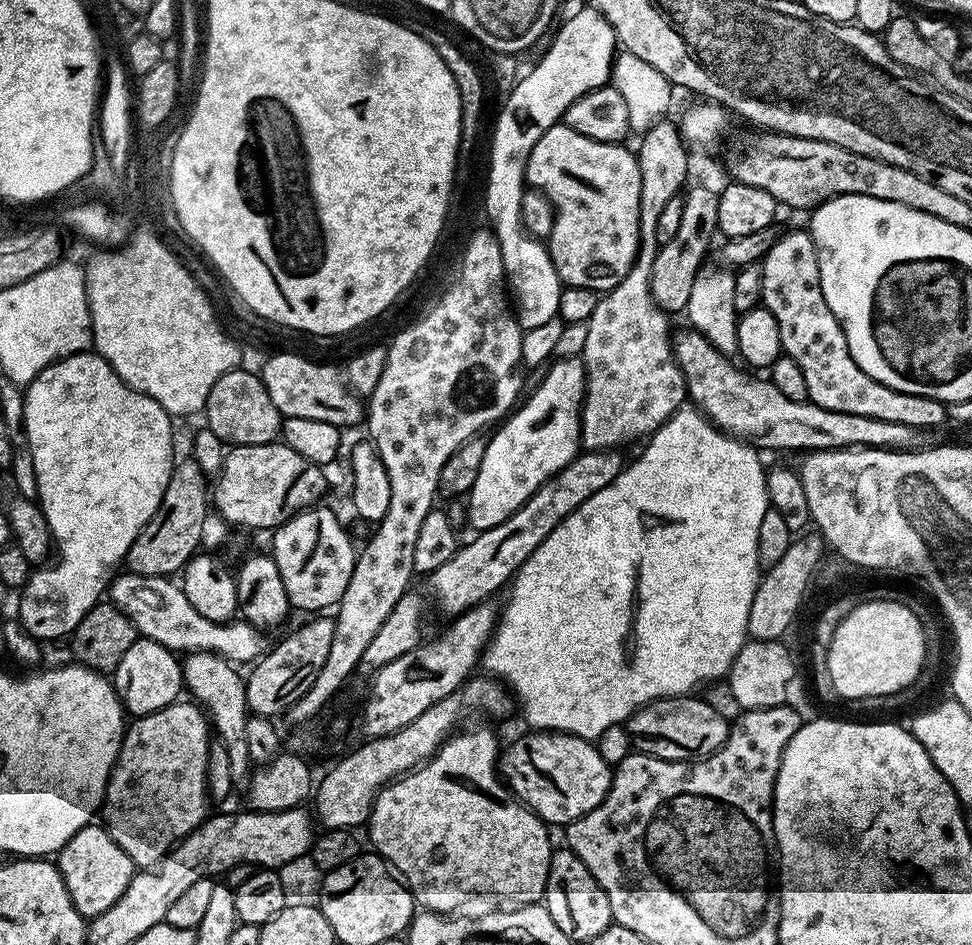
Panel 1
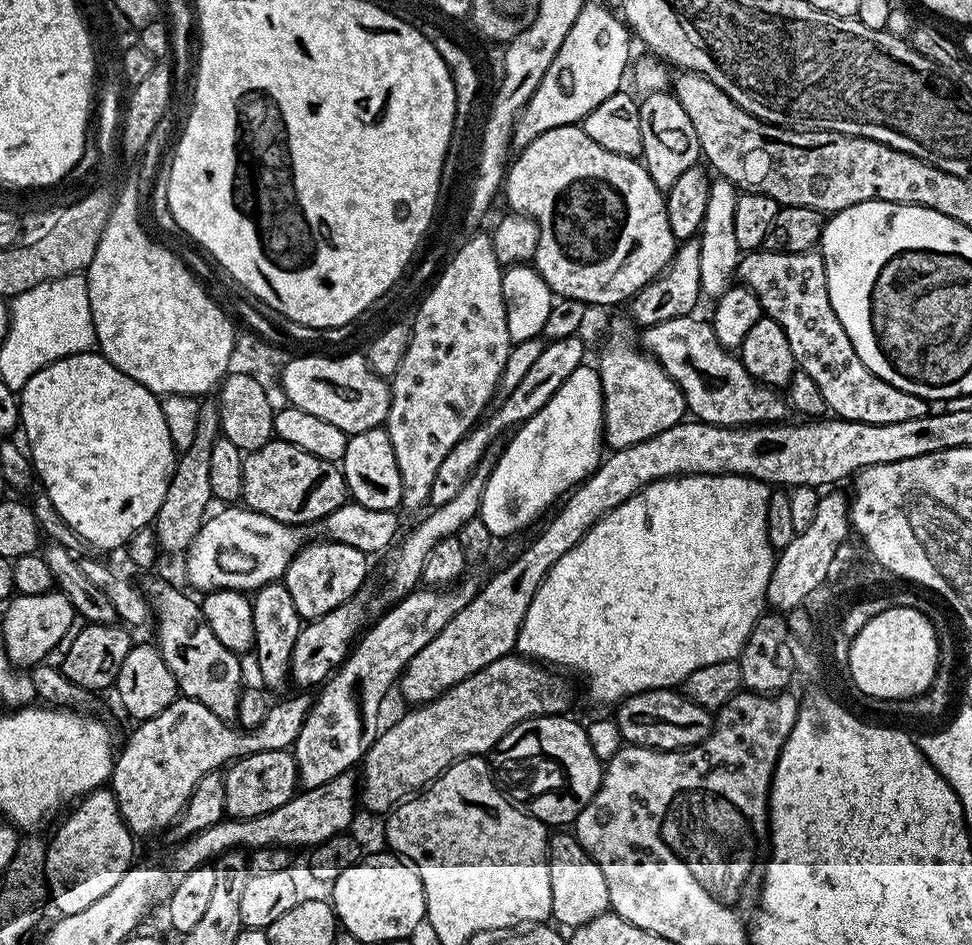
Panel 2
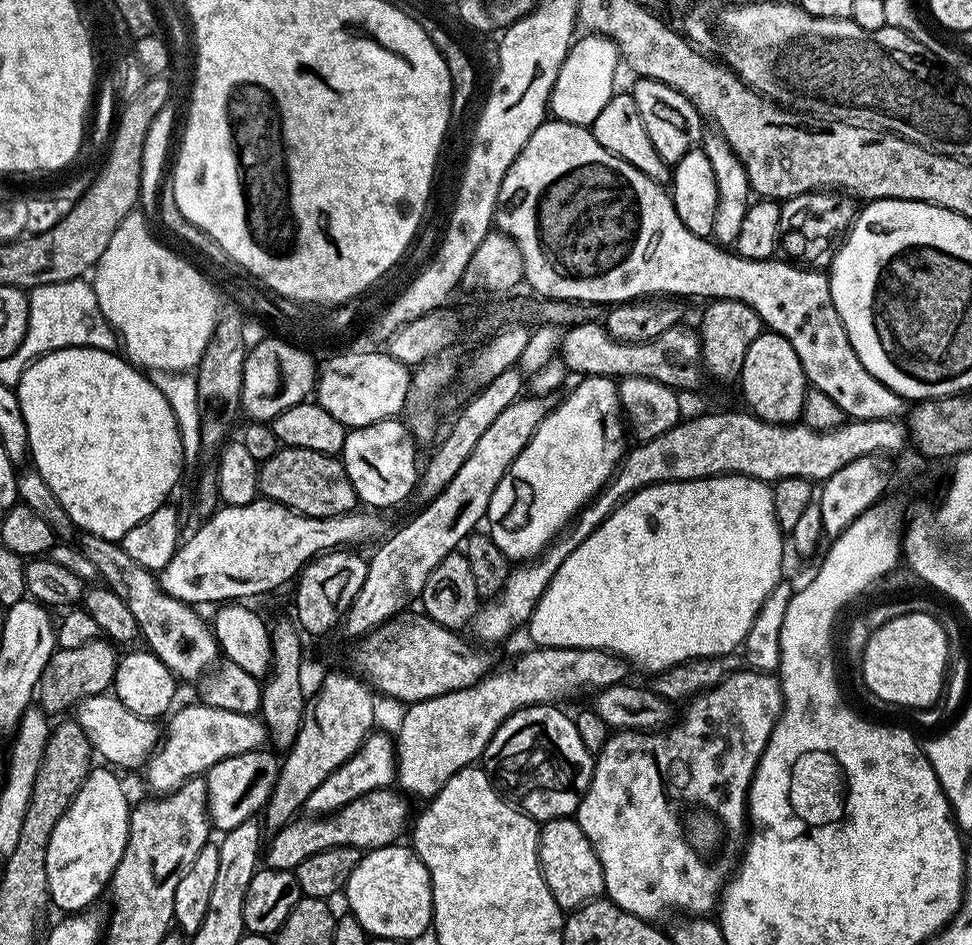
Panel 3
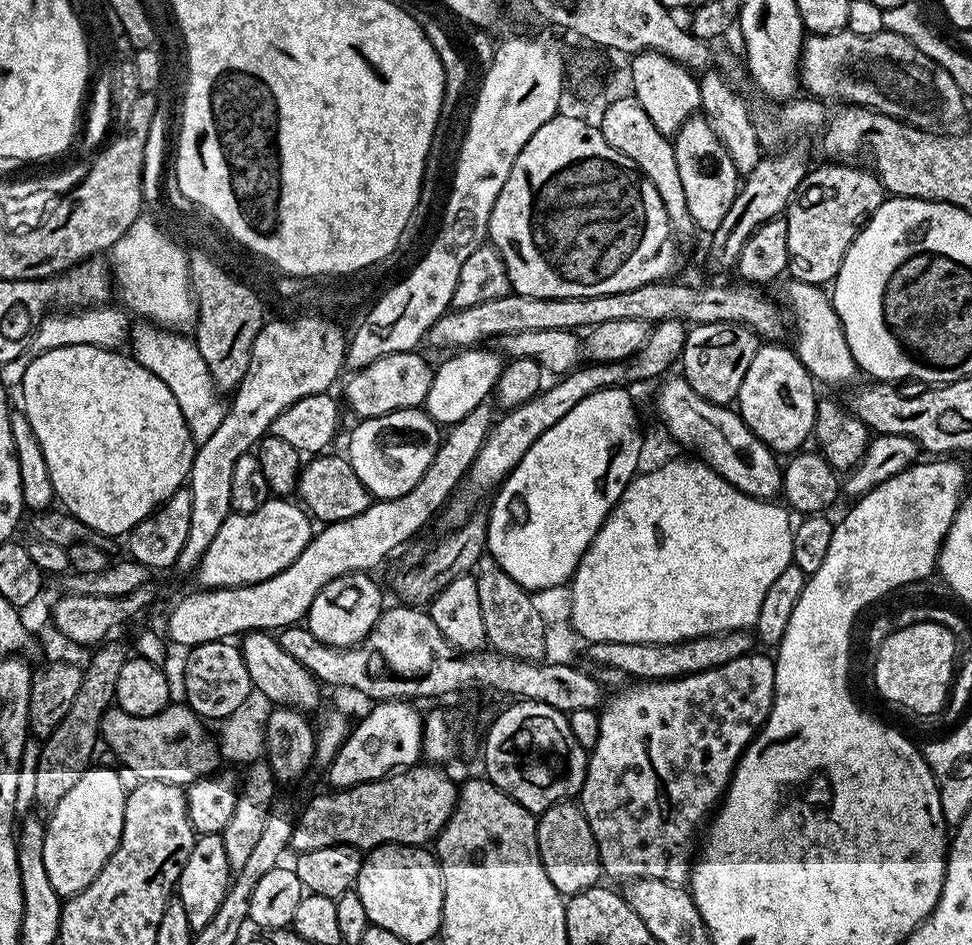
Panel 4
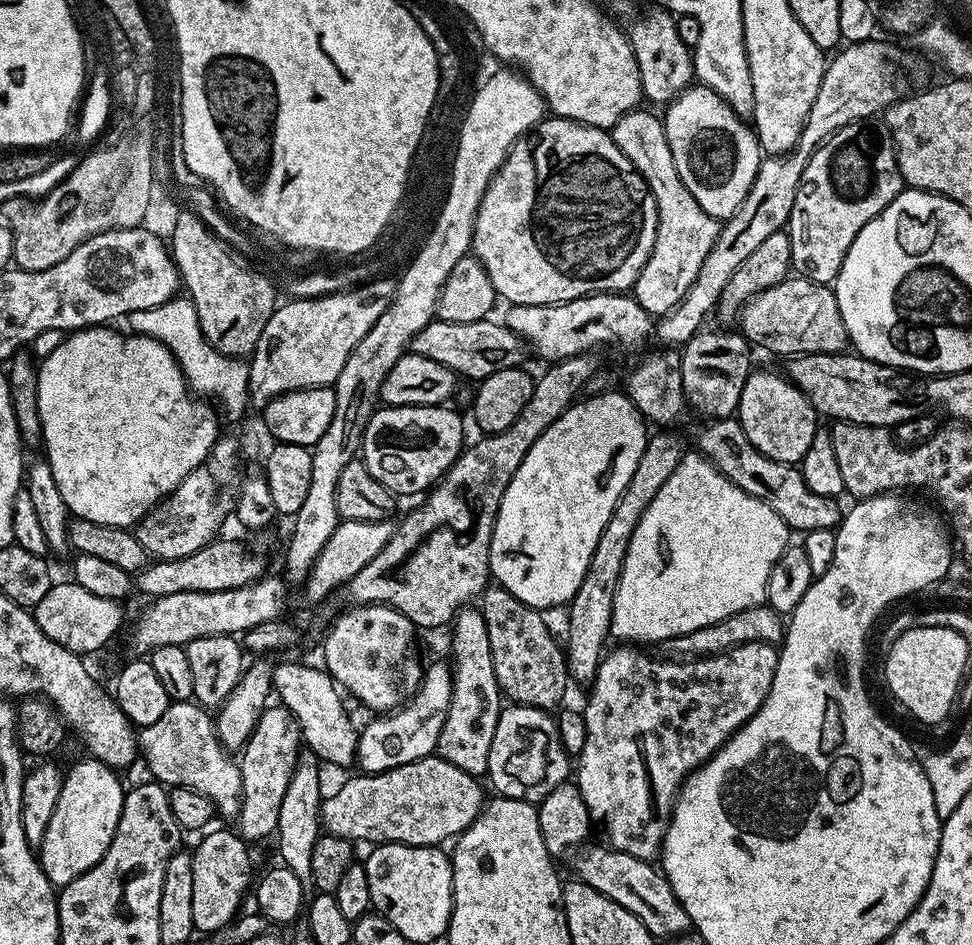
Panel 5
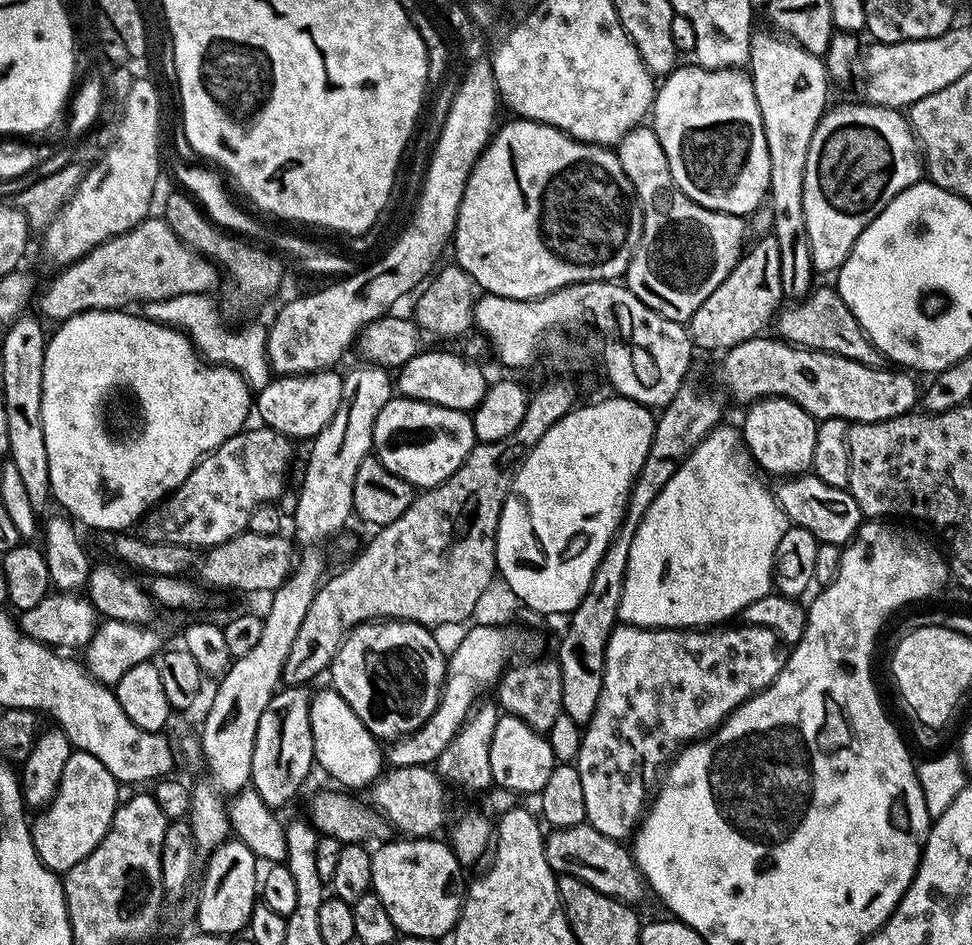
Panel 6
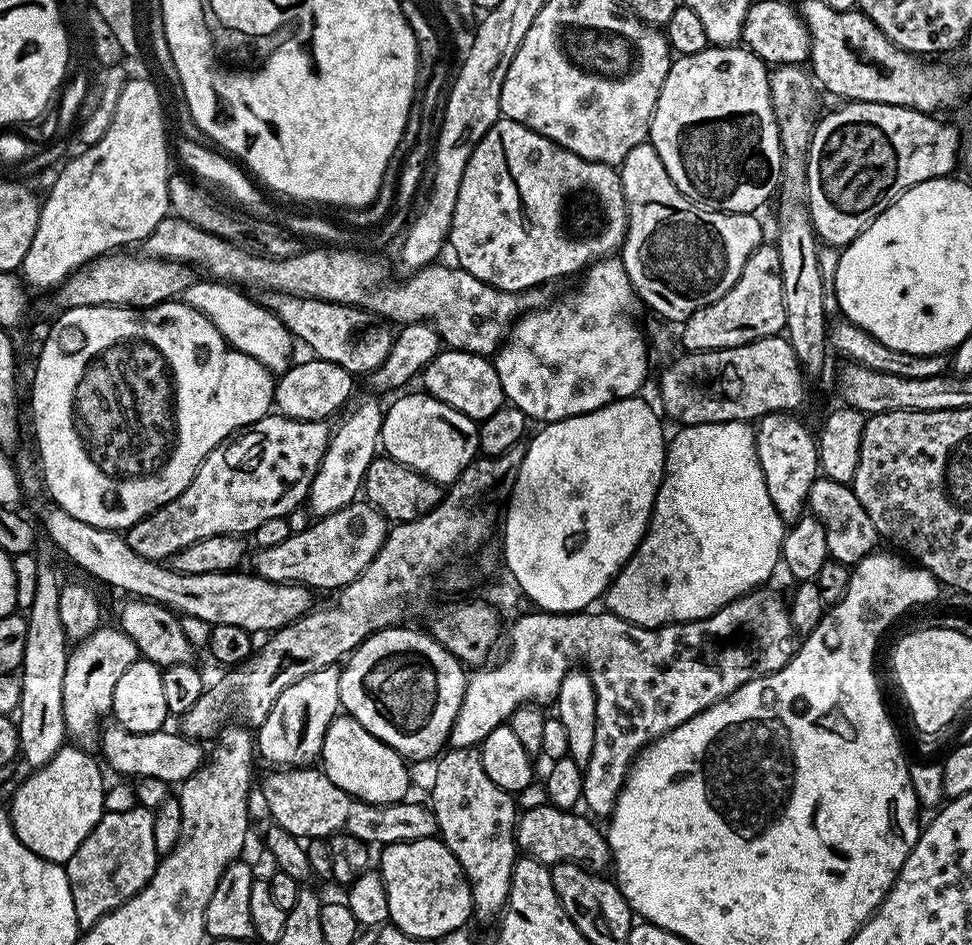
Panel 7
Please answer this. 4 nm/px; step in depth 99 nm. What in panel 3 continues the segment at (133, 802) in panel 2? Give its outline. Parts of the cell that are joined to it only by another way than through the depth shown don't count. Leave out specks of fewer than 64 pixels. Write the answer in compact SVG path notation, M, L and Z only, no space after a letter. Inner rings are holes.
M203 702L195 703L185 708L177 707L167 717L168 729L163 729L156 751L148 757L146 773L153 793L178 790L189 778L207 773L208 769L226 758L265 747L266 729L255 715L234 714L234 710L222 710Z

